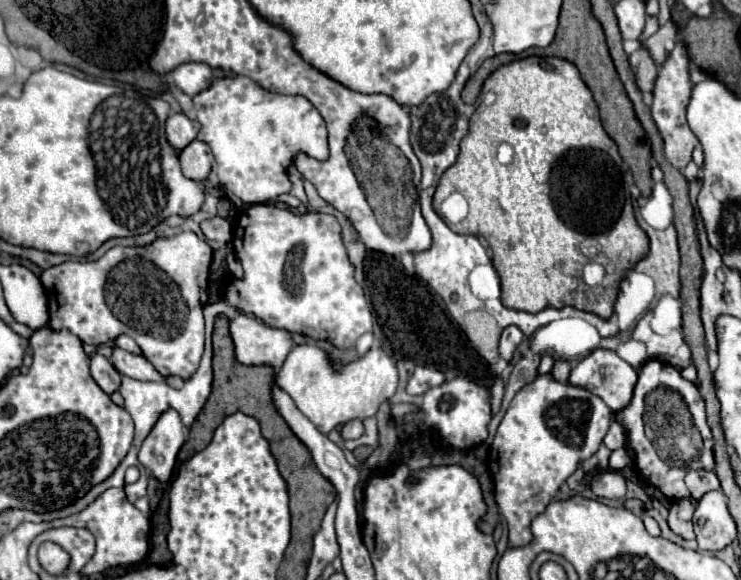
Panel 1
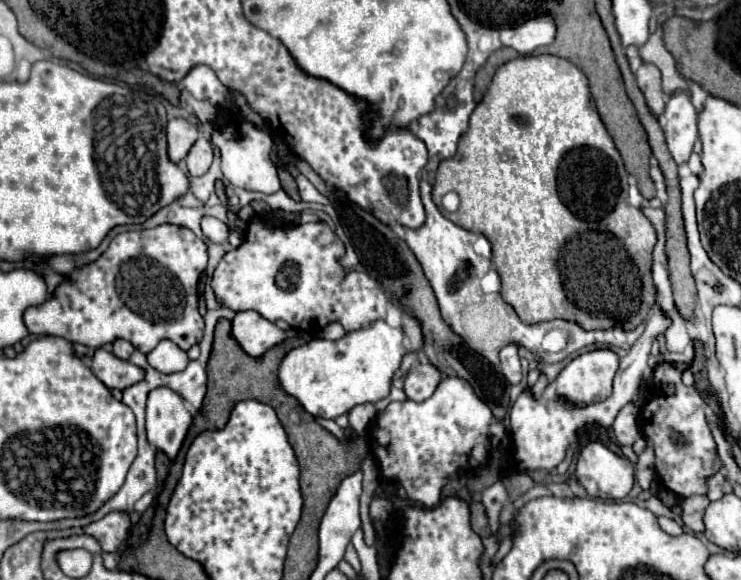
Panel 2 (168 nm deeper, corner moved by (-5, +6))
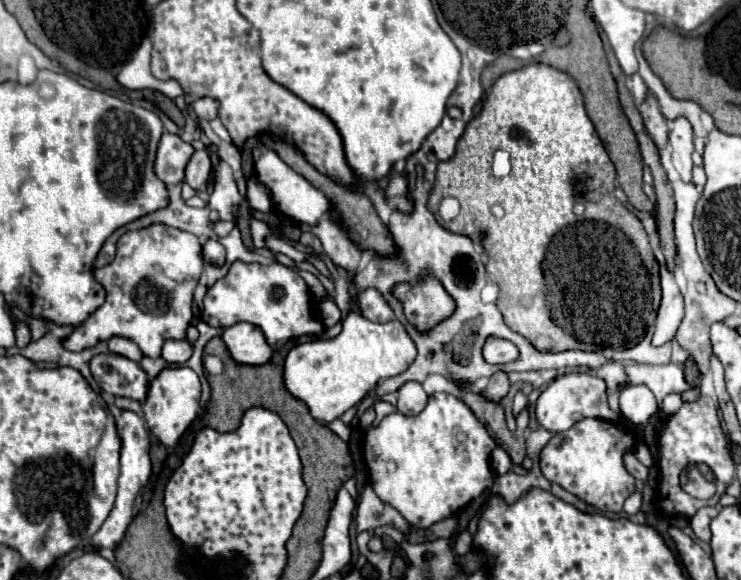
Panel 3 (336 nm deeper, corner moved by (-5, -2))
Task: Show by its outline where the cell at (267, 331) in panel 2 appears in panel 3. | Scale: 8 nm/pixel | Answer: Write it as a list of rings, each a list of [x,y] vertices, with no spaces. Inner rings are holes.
[[[240,322],[224,328],[222,340],[238,364],[266,364],[272,356],[272,348],[266,344],[262,330],[254,324]]]

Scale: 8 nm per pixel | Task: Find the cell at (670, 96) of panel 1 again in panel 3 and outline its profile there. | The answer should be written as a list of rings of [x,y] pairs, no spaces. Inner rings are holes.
[[[678,118],[672,124],[670,130],[670,146],[672,146],[672,162],[676,166],[676,170],[680,172],[684,182],[692,182],[692,152],[694,152],[694,144],[692,144],[692,126],[686,118]]]

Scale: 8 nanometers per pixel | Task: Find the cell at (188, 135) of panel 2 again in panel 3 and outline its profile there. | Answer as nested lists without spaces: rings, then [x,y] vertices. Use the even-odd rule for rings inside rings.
[[[164,132],[158,144],[158,152],[156,152],[156,160],[154,160],[154,172],[156,176],[166,184],[180,184],[184,180],[184,168],[192,156],[194,148],[184,142],[180,136],[176,134],[168,134]]]

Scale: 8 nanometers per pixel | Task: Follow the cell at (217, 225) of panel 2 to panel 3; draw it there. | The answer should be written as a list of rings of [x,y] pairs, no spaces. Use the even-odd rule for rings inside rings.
[[[208,240],[202,246],[202,258],[214,266],[222,266],[226,260],[226,250],[218,240]]]

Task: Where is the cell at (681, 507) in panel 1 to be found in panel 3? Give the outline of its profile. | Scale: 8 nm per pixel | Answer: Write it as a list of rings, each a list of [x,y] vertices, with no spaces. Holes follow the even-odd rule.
[[[700,508],[696,512],[696,516],[690,518],[690,526],[694,530],[694,534],[700,538],[700,540],[710,540],[710,522],[712,518],[718,516],[718,510],[716,508]]]

